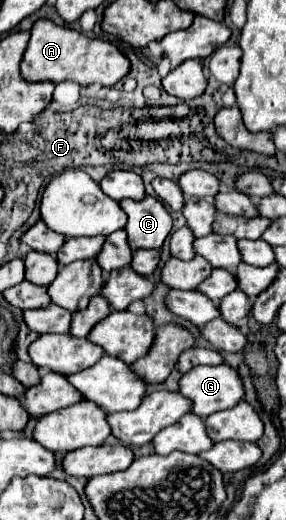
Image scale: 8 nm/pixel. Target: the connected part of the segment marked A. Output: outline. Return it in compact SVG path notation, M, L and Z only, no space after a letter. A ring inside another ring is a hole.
M38 19L30 29L30 43L24 53L20 73L26 81L76 81L78 85L102 83L112 87L130 69L130 61L108 41L90 39L80 31L58 27L50 19Z

